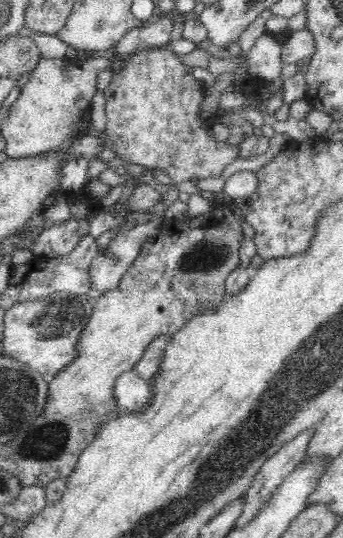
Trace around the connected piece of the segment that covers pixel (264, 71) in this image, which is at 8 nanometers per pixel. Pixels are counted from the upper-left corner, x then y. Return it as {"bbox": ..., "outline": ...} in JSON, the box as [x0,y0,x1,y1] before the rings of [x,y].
{"bbox":[247,32,284,83],"outline":[[[264,32],[252,46],[248,56],[247,71],[262,83],[281,78],[284,63],[281,61],[281,44]]]}

